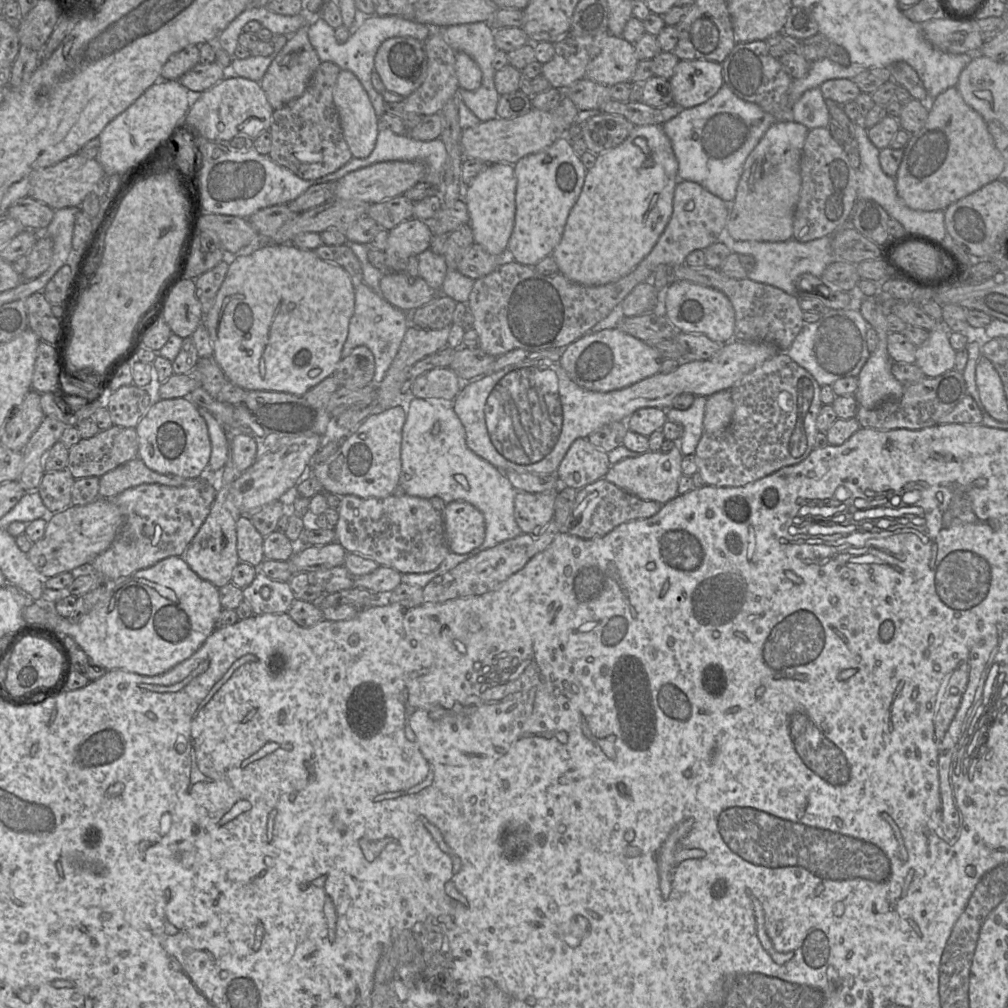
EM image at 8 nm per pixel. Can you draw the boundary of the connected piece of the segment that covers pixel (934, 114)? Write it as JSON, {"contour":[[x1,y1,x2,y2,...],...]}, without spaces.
{"contour":[[950,87,935,99,928,96,928,118,925,125,911,138,895,176,899,197,913,210,944,211,951,204,974,193,1000,178,1005,169,1005,159,997,149,983,117,963,99,957,87]]}

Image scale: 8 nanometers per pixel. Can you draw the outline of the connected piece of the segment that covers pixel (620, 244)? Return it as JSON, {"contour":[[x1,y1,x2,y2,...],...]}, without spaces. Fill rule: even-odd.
{"contour":[[662,125,635,126,620,145,599,154,594,166,587,171,580,196,569,213,562,239,551,254,559,273,586,286,606,285,630,273,652,251,667,227,679,181,678,161],[638,138,644,139,651,151,654,162,651,167,646,166,647,157,636,144]]}

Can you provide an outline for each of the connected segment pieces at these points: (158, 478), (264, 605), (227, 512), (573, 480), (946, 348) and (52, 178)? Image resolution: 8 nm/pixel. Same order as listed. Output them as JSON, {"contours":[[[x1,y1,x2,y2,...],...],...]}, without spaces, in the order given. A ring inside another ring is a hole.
{"contours":[[[136,457,99,478,99,497,112,499,123,491,141,484,182,487,184,484,195,482,195,479,159,474,149,469,142,459]],[[257,572,252,583,242,590,243,601,250,605,254,615,286,613,295,600,294,591,288,582,270,579,262,572],[262,586,271,589,268,599,263,599,260,595]],[[230,448,228,461,218,474,218,492,211,511,182,556,199,577,211,582,217,588,231,582,233,571,240,562,237,553,236,521,231,512,230,494,231,486,239,474,241,473,237,471,232,462]],[[580,438,571,444,557,469,556,476,562,487,580,490,581,488,604,478,609,471,610,466,611,464,607,452,595,447,587,438]],[[945,326,929,332,928,339,917,347,915,364,925,376,936,377,954,369,957,351,950,345,951,332]],[[76,154,55,165,35,171,31,177,29,196,54,210,80,207,83,200,94,191,98,182,105,175,103,167,95,158,87,159,80,154]]]}

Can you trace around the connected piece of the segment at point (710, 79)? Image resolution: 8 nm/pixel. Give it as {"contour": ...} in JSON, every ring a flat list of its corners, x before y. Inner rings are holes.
{"contour":[[680,60,669,79,673,103,682,109,711,99,724,84,722,63,707,60]]}

